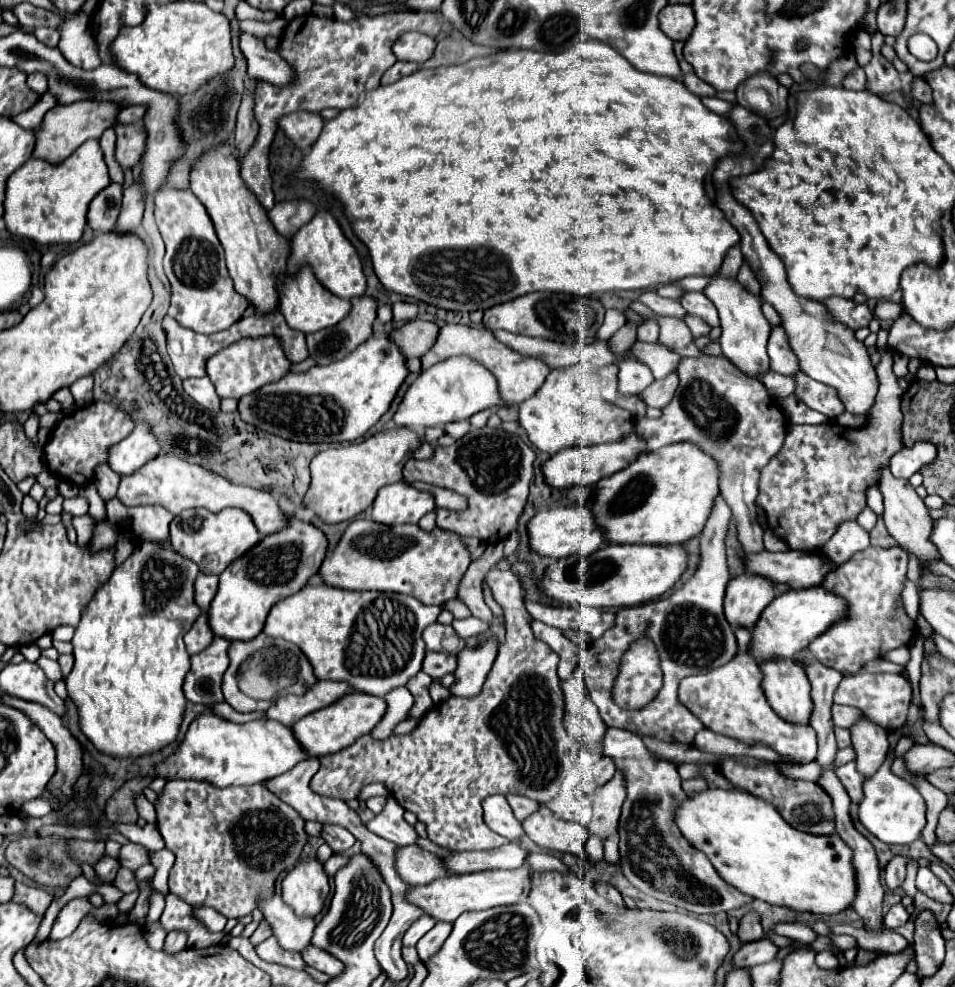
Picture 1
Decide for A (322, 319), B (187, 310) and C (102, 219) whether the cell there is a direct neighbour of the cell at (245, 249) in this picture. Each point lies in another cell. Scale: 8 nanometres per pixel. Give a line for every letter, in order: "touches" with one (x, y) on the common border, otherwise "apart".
A: touches (279, 291)
B: touches (221, 246)
C: apart

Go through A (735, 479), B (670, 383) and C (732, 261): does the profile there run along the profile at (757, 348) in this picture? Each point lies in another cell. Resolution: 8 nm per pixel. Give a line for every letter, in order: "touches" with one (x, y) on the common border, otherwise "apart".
A: touches (737, 367)
B: apart
C: touches (726, 276)

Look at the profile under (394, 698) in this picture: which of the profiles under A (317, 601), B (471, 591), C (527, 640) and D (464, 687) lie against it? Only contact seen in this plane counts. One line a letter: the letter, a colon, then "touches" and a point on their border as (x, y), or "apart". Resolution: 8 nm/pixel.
A: touches (394, 688)
B: apart
C: touches (380, 740)
D: apart

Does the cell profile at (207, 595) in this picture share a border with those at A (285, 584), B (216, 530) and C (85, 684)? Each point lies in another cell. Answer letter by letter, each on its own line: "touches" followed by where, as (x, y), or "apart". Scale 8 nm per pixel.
A: touches (215, 593)
B: touches (209, 573)
C: touches (193, 594)

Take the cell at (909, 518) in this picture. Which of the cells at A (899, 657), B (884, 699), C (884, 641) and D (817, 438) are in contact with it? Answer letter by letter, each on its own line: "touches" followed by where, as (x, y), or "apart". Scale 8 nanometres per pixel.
A: apart
B: apart
C: touches (902, 549)
D: touches (880, 473)

